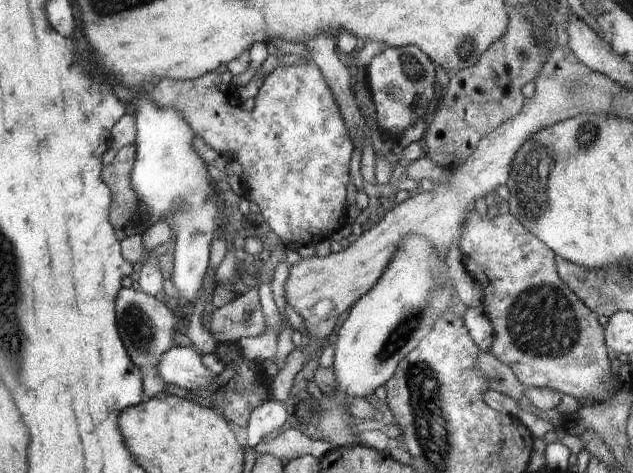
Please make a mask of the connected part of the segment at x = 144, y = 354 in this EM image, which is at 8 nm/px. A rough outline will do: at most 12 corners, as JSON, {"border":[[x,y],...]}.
{"border":[[137,286],[116,297],[120,339],[146,372],[172,349],[179,317]]}

